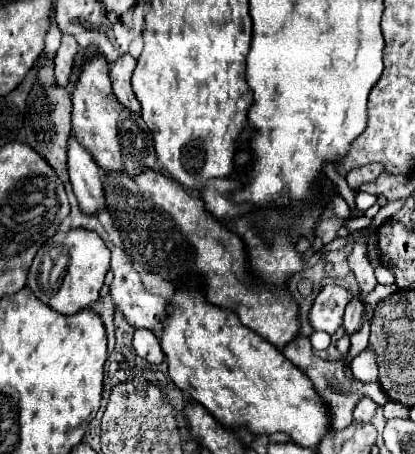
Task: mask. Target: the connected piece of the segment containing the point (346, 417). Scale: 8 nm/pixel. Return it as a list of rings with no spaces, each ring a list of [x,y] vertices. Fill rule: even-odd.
[[[365,319],[361,331],[357,331],[357,333],[351,337],[351,347],[349,347],[347,357],[343,357],[343,359],[339,359],[339,361],[325,361],[325,359],[319,359],[317,355],[313,355],[311,343],[309,343],[307,337],[297,337],[297,339],[295,339],[293,343],[289,343],[289,345],[285,347],[285,351],[283,351],[283,355],[285,355],[293,365],[297,365],[303,373],[307,373],[307,377],[311,379],[313,389],[321,395],[323,403],[325,403],[327,409],[329,409],[329,415],[331,415],[331,423],[329,423],[329,425],[331,425],[333,431],[345,429],[345,427],[353,421],[353,409],[355,409],[355,405],[359,403],[361,397],[369,397],[369,399],[373,399],[377,405],[385,405],[385,403],[389,401],[379,383],[363,383],[363,381],[351,379],[351,377],[347,375],[347,371],[345,371],[347,365],[349,365],[349,361],[351,361],[359,351],[363,351],[363,349],[367,347],[367,343],[369,343],[369,323],[367,323],[367,319]]]

